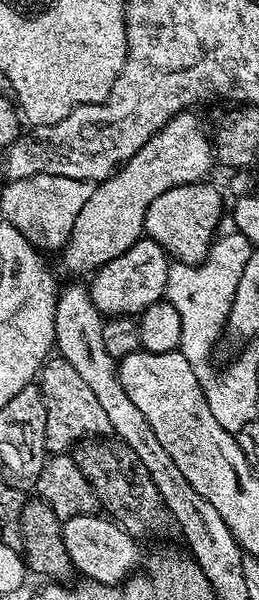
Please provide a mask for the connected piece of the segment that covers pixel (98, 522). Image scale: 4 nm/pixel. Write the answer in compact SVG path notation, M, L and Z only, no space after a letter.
M93 514L70 518L63 521L60 533L62 542L66 542L66 554L70 554L73 569L81 577L94 580L99 584L123 584L137 571L141 563L141 545L132 539L132 535L125 528L121 528L107 515Z

